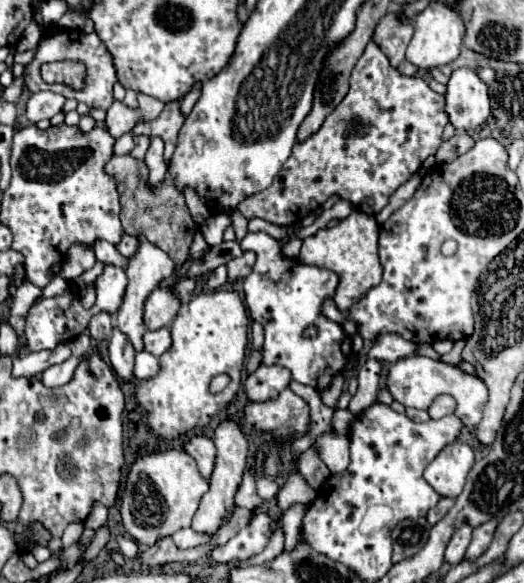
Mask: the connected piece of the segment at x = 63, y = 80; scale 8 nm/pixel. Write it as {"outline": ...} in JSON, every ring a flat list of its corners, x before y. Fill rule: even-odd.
{"outline":[[58,60,58,62,48,62,42,64,40,76,46,84,68,84,74,90,82,88,82,74,86,72,82,62,76,60]]}

